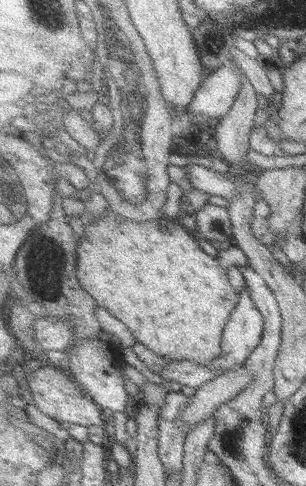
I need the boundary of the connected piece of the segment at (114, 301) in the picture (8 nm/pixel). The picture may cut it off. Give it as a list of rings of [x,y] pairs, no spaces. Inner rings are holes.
[[[110,208],[98,221],[87,226],[87,235],[79,245],[79,252],[80,268],[78,268],[78,272],[80,272],[80,280],[82,280],[81,283],[84,284],[84,288],[92,292],[92,296],[98,301],[100,310],[112,312],[112,315],[128,326],[140,343],[174,361],[190,360],[206,365],[217,358],[221,358],[224,351],[223,339],[225,328],[230,322],[234,310],[238,308],[241,302],[241,292],[230,280],[229,269],[220,260],[210,256],[204,248],[201,248],[199,240],[194,237],[194,234],[187,227],[182,225],[181,221],[168,218],[167,216],[157,218],[156,220],[134,221],[120,216]]]

